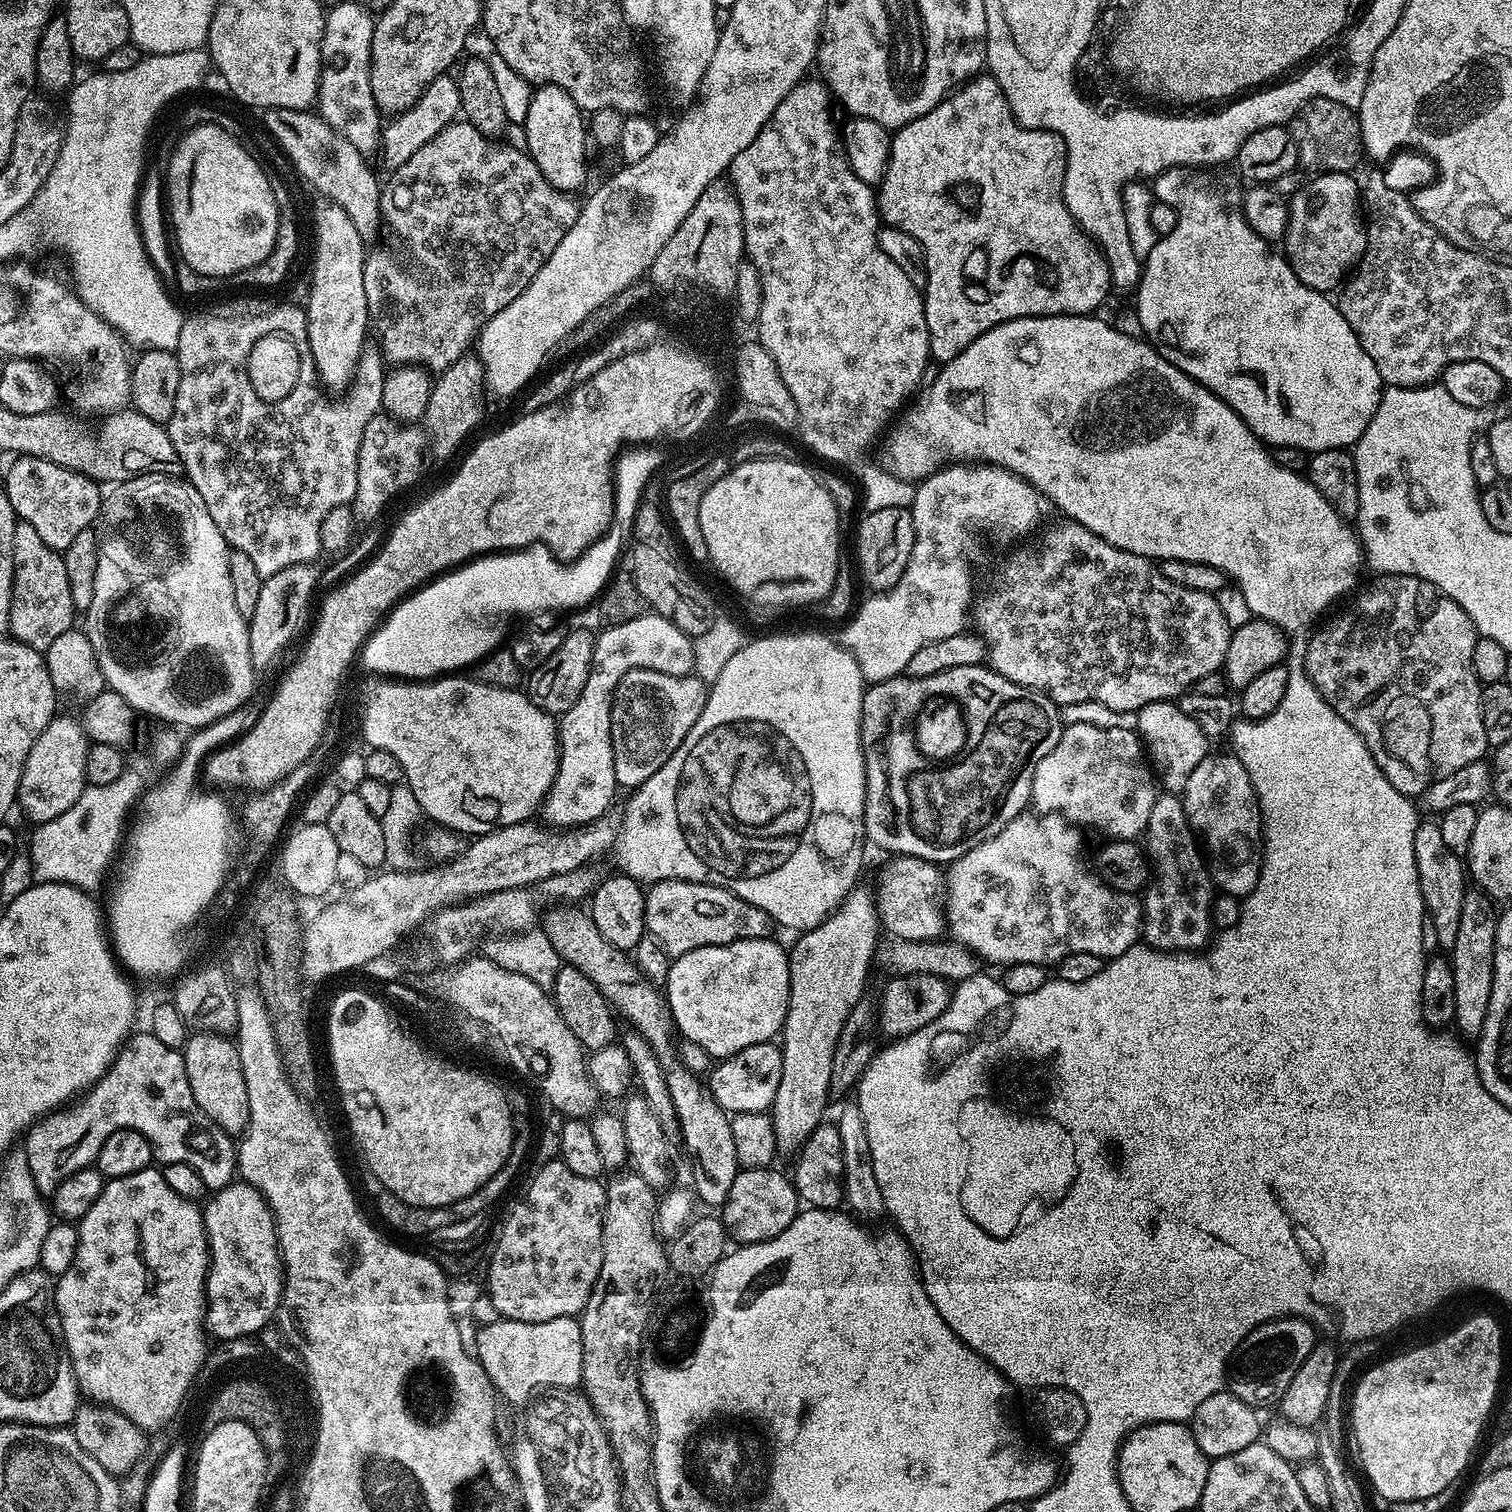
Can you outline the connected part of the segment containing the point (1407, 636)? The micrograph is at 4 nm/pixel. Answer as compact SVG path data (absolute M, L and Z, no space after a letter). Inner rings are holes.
M1380 574L1375 578L1377 580L1370 581L1364 589L1361 587L1351 597L1352 605L1345 612L1338 613L1333 620L1325 619L1315 629L1317 632L1313 634L1308 648L1303 649L1304 670L1308 673L1310 682L1319 690L1320 697L1360 735L1362 742L1366 742L1372 760L1380 767L1382 774L1386 774L1390 786L1394 786L1394 790L1398 790L1403 796L1416 798L1438 778L1446 778L1446 774L1454 774L1454 770L1462 770L1462 766L1470 766L1470 762L1475 760L1484 760L1486 756L1484 751L1489 751L1486 726L1482 726L1482 706L1480 705L1482 685L1480 679L1474 674L1472 665L1478 633L1472 624L1472 619L1466 614L1466 610L1462 610L1462 606L1458 606L1458 602L1441 594L1430 582L1419 580L1413 576L1390 576L1387 574Z

